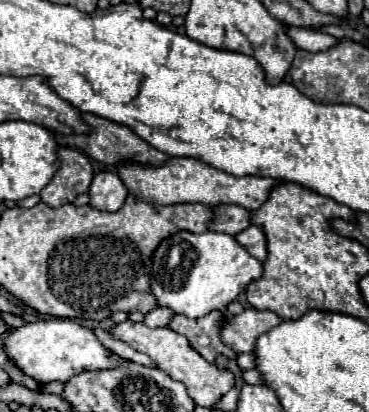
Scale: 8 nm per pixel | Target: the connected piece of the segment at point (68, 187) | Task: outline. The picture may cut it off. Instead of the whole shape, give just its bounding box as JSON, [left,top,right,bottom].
[40,146,94,208]

